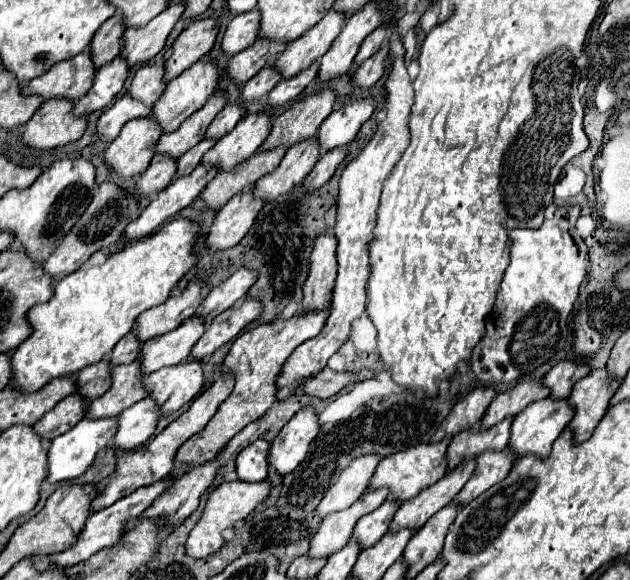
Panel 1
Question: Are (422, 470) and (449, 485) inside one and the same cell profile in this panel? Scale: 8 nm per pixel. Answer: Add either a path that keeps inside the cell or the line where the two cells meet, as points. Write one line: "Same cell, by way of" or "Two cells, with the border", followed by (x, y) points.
Two cells, with the border (400, 504), (413, 497), (417, 497), (421, 491), (440, 481), (446, 473)

